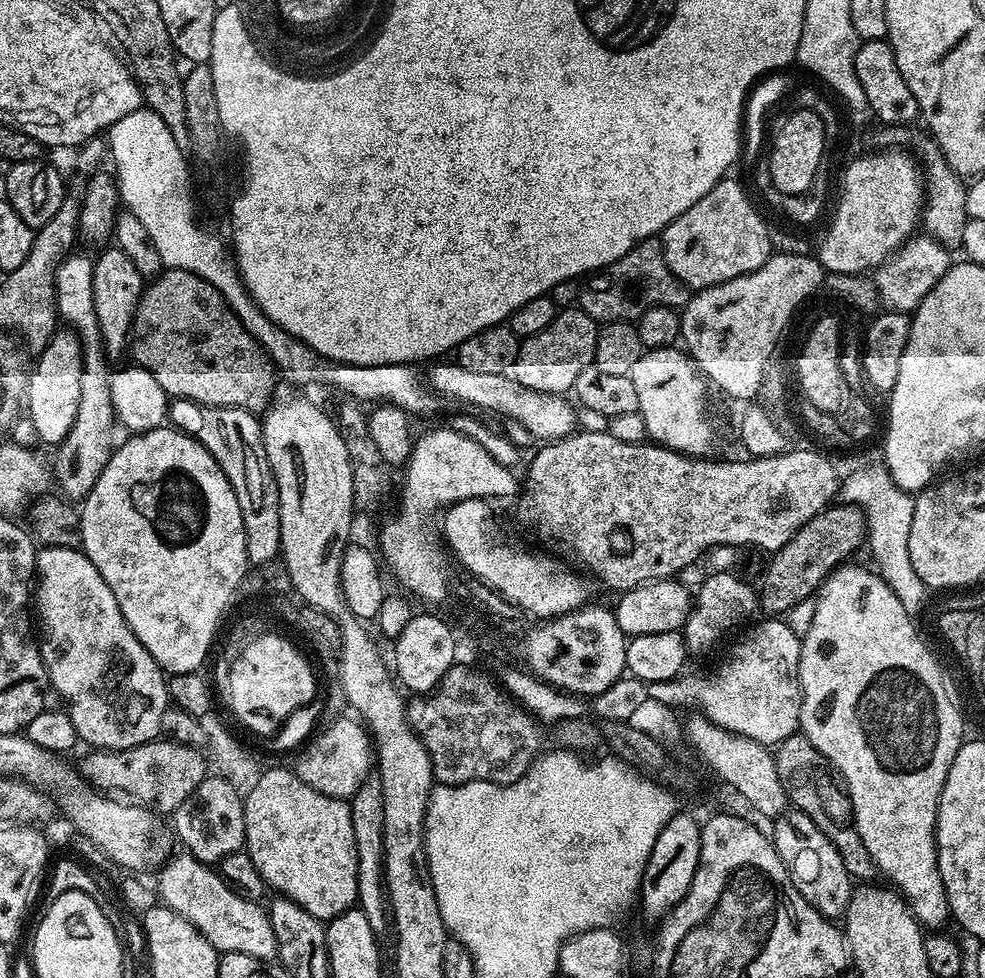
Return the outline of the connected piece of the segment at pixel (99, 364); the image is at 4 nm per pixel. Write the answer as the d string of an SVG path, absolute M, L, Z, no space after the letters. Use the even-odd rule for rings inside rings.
M69 254L64 257L64 261L56 268L56 310L61 321L64 320L69 329L80 340L80 353L84 359L84 369L82 370L82 383L80 396L78 398L78 414L74 420L74 426L70 428L70 434L55 449L56 452L56 468L54 464L54 478L60 484L59 491L63 493L69 501L80 502L84 497L90 494L90 490L98 482L98 478L102 474L102 470L106 466L106 462L112 457L114 451L114 443L112 444L112 435L118 429L118 421L116 419L116 411L110 394L110 386L112 385L112 372L108 368L109 357L106 355L104 339L100 333L98 324L98 314L94 308L94 270L92 269L94 260L90 255L76 256L77 254Z

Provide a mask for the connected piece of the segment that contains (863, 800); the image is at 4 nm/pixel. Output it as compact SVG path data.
M852 562L845 563L836 571L831 572L828 579L820 585L820 591L815 597L816 609L813 625L800 642L800 697L802 698L800 732L815 746L817 753L823 759L825 756L840 771L841 778L848 783L848 792L852 795L852 812L856 815L856 820L854 819L856 833L862 838L866 850L870 850L870 858L875 862L877 869L883 875L885 872L900 887L897 888L899 895L904 897L908 907L912 909L912 915L920 921L921 925L940 926L943 925L940 923L944 919L946 921L949 919L950 913L936 857L936 815L940 805L942 786L946 782L946 774L950 774L950 766L958 754L960 745L966 740L964 720L960 717L961 709L946 683L945 669L942 664L942 669L940 669L935 654L928 649L927 642L920 637L920 632L916 629L917 621L906 614L902 603L895 596L894 590L884 581L883 576L875 571L872 573L864 568L855 568L854 565L855 563Z

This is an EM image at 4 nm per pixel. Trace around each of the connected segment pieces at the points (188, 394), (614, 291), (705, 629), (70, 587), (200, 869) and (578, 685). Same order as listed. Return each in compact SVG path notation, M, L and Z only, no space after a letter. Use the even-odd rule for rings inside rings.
M164 268L145 287L132 319L130 352L131 348L132 356L136 359L133 361L152 375L154 382L158 382L169 398L193 400L199 404L209 404L211 408L245 408L248 412L260 414L267 409L273 397L278 372L272 359L248 333L246 326L242 326L222 294L214 290L210 282L198 278L198 274Z
M659 239L644 240L636 244L618 262L591 273L579 289L578 306L590 318L601 325L613 324L619 320L635 322L640 315L654 306L683 309L690 299L690 290L666 266L664 246Z
M735 571L714 574L706 577L703 583L695 589L694 603L691 605L687 618L684 620L682 635L684 645L693 657L708 652L727 632L735 630L739 624L744 624L755 612L758 612L758 592L744 580L735 576Z
M41 547L36 553L36 574L34 580L34 616L40 619L40 628L38 624L38 647L40 657L44 660L44 668L48 671L48 684L60 695L61 701L66 705L66 711L69 718L74 722L74 730L81 741L84 740L96 750L115 750L117 748L133 748L139 744L145 744L151 740L157 739L161 735L162 714L170 707L168 698L168 681L166 673L161 668L159 662L138 642L134 630L126 622L122 610L118 606L118 598L106 586L102 574L90 562L90 558L84 555L80 548L50 548Z
M179 854L160 872L158 896L163 907L173 908L186 922L190 922L216 947L217 952L250 954L269 962L277 959L274 926L270 926L267 907L248 900L228 885L215 867L187 854Z
M581 606L560 616L544 618L527 632L532 636L532 658L527 662L533 676L557 690L581 698L595 698L625 675L626 637L616 625L616 614L611 607ZM552 644L556 649L552 652Z

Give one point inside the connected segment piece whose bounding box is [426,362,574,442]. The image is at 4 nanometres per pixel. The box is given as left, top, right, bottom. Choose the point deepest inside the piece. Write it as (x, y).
(546, 415)

